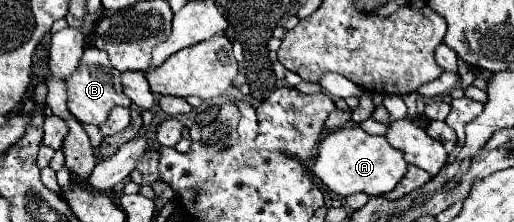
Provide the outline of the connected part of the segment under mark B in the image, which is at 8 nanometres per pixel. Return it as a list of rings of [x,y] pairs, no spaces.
[[[88,47],[80,59],[78,71],[68,79],[68,109],[82,125],[102,125],[112,107],[122,105],[130,107],[130,101],[122,93],[120,71],[116,71],[108,59],[108,55],[96,47]]]

